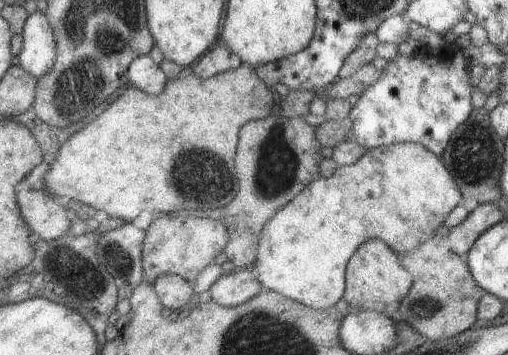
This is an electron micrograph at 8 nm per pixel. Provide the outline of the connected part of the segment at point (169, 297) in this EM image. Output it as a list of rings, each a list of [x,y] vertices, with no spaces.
[[[170,274],[156,276],[152,282],[152,290],[155,291],[161,307],[166,307],[170,311],[179,311],[188,307],[190,298],[195,296],[187,281],[184,281],[180,276]]]

